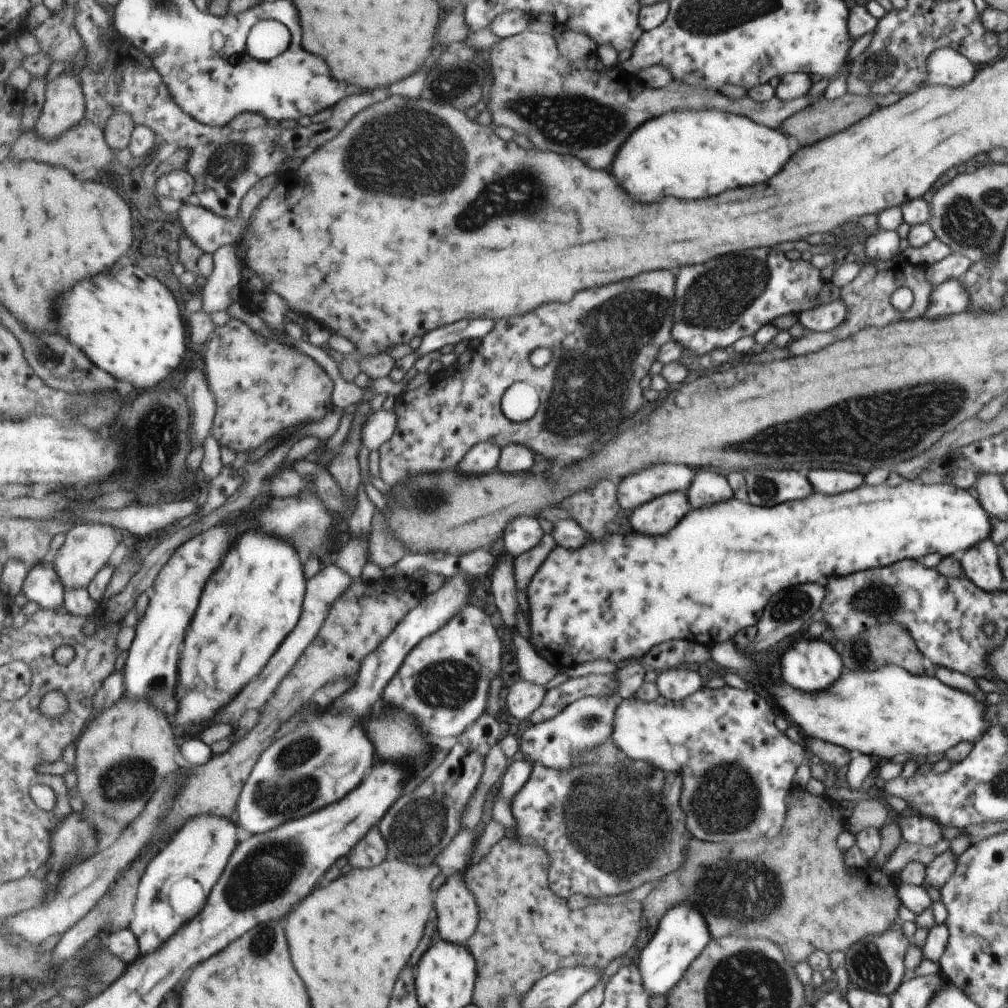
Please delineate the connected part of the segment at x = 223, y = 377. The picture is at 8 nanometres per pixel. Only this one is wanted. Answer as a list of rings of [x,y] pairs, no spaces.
[[[231,318],[225,325],[218,326],[203,349],[203,369],[217,405],[211,432],[215,440],[229,445],[236,452],[261,447],[269,442],[269,438],[289,431],[295,423],[316,422],[335,408],[333,377],[311,354],[305,353],[303,349],[294,349],[275,337],[262,337],[242,320]]]

